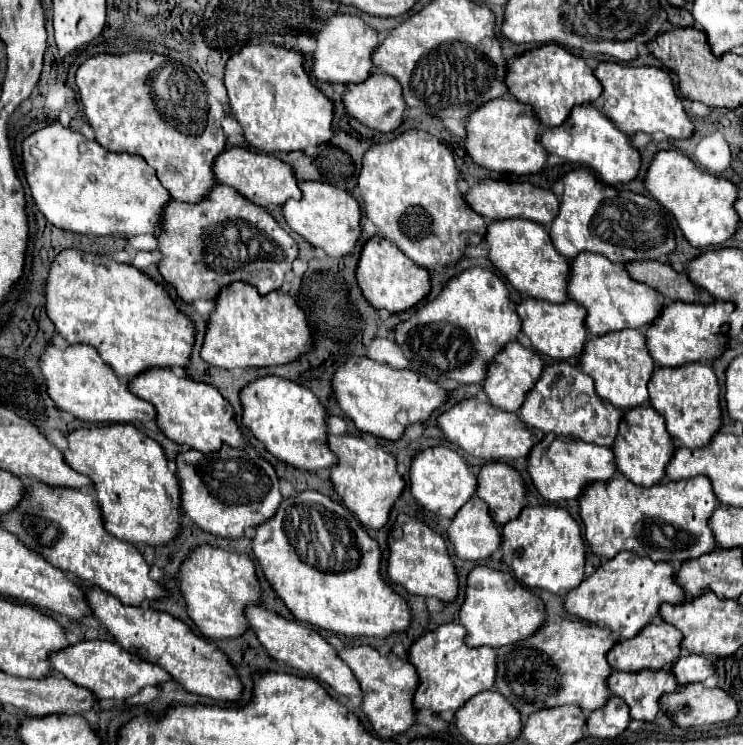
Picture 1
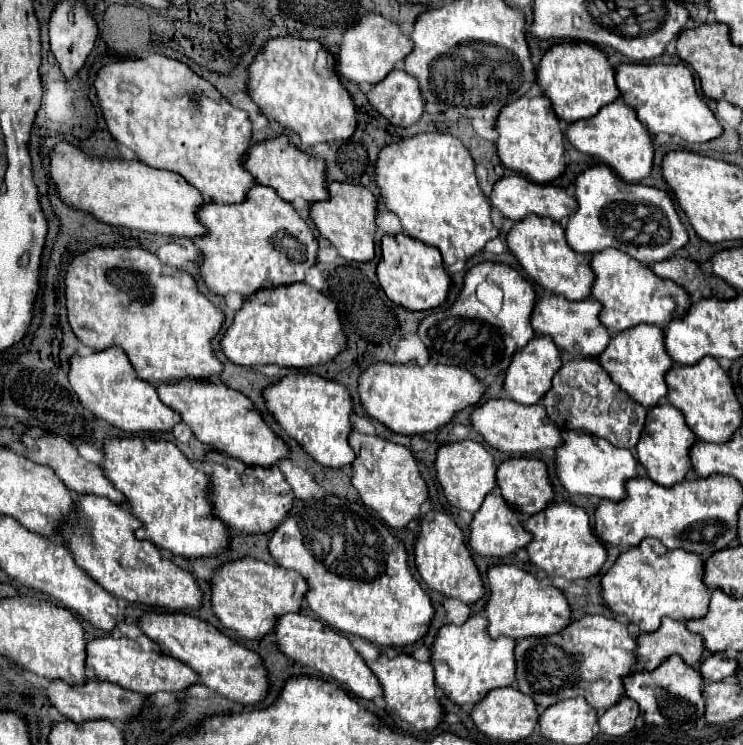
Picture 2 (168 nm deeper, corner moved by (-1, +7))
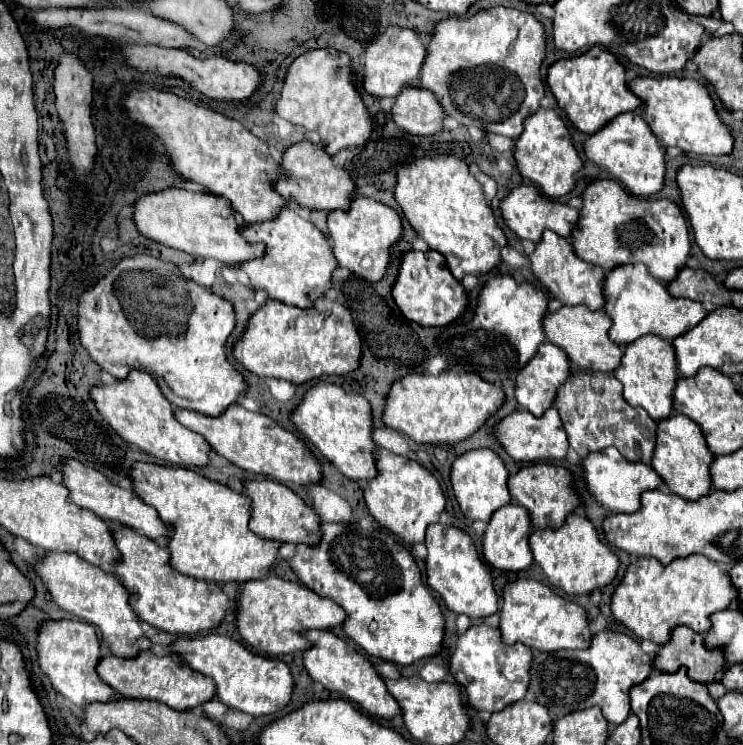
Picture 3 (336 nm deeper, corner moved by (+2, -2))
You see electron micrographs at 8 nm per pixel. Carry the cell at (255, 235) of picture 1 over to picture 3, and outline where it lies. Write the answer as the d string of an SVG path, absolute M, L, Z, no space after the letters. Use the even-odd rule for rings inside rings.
M282 207L276 217L260 225L244 225L240 235L248 243L264 243L266 247L262 257L232 265L232 269L242 269L248 275L248 287L254 293L264 291L270 299L284 305L308 307L326 289L330 289L330 275L338 261L334 259L326 237L310 221L302 219L292 207Z

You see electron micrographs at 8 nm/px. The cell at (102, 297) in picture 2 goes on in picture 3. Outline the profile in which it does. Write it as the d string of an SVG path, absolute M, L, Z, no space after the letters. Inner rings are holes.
M150 255L122 259L92 289L78 297L78 337L88 355L110 375L124 379L132 367L146 371L158 383L168 401L180 409L220 415L246 389L242 375L226 359L226 339L234 329L232 303L210 289L184 279L176 265Z

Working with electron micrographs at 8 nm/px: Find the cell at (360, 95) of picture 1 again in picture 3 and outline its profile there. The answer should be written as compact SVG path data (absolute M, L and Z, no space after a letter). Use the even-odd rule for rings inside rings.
M404 85L392 107L392 121L410 135L434 135L442 129L444 111L434 93L418 85Z

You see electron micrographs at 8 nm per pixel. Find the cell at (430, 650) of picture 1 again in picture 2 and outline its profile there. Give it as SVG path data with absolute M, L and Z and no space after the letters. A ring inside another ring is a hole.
M483 614L471 616L465 624L447 624L439 630L439 638L433 644L433 668L435 682L455 704L477 704L483 696L495 688L511 686L515 682L515 640L503 636L493 640L487 636L487 618Z

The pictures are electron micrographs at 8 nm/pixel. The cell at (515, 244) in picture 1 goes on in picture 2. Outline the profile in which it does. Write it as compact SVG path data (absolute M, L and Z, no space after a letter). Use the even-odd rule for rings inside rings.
M527 216L521 222L515 222L513 230L507 234L509 250L515 254L523 270L531 280L553 294L561 294L567 300L585 300L591 294L595 274L591 270L591 256L579 256L567 246L565 230L559 222L551 218Z

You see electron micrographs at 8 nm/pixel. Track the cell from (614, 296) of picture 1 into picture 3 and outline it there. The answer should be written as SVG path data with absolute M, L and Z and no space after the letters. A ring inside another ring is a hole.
M618 265L618 269L606 273L602 287L606 301L604 311L612 319L610 339L618 345L628 345L646 333L674 339L696 327L698 321L706 315L704 305L692 299L672 297L666 291L666 285L662 281L656 281L648 273L648 269L644 269L644 265Z

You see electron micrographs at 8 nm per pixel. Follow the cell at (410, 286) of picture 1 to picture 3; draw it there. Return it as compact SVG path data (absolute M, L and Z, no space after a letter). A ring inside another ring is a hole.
M406 251L400 255L398 275L392 287L392 297L402 315L424 327L442 327L454 321L466 309L464 287L452 277L444 257L438 251Z

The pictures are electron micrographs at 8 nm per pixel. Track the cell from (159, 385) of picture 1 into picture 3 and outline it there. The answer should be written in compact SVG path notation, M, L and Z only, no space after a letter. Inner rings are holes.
M230 405L218 417L210 417L210 415L198 413L198 411L190 411L190 409L178 409L178 411L174 411L174 417L178 423L188 427L190 431L202 435L206 439L206 443L218 455L226 457L230 463L238 465L244 471L250 471L256 475L266 475L280 483L296 483L296 485L318 483L322 479L320 463L310 453L306 443L302 439L298 439L294 433L284 431L270 417L266 417L258 411L248 411L242 405Z

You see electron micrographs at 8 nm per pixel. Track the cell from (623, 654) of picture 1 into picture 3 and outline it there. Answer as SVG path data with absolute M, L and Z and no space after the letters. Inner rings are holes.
M676 627L672 629L670 641L660 645L652 667L662 673L676 673L678 667L686 667L692 681L714 683L726 667L726 661L720 649L708 651L704 647L700 633L694 633L690 627Z

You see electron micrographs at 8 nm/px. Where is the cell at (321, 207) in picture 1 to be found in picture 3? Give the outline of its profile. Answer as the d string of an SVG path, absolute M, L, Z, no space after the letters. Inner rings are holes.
M354 197L350 199L348 211L338 209L328 213L328 231L334 243L332 253L340 267L346 267L362 279L380 281L390 263L390 247L400 237L402 225L400 215L392 207L368 197Z

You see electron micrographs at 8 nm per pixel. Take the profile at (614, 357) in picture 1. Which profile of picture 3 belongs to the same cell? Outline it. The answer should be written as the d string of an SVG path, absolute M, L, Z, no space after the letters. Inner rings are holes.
M648 335L648 337L640 337L640 341L628 343L624 347L624 357L620 365L614 369L614 375L624 385L624 399L632 407L646 409L646 413L656 421L670 415L672 395L674 395L674 387L678 381L674 347L670 341L656 337L656 335Z

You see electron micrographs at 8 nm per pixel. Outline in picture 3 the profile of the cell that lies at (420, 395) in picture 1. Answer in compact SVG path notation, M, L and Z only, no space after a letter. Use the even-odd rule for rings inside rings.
M446 371L440 375L406 375L392 383L384 397L382 421L420 445L458 443L470 437L504 401L504 391L480 381L476 373Z

